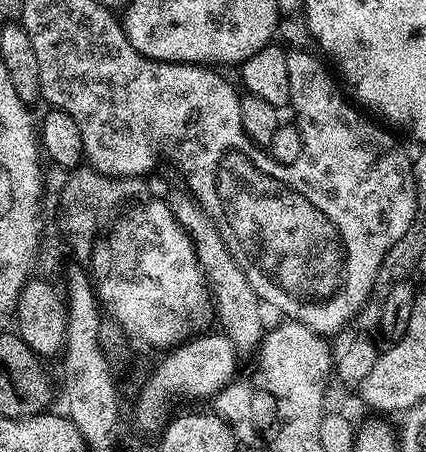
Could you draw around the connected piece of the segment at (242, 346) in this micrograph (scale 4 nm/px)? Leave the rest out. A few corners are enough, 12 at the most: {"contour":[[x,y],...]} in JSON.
{"contour":[[167,193],[192,240],[219,327],[259,349],[262,301],[194,195]]}

